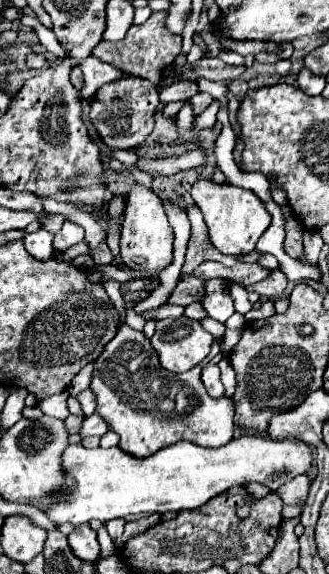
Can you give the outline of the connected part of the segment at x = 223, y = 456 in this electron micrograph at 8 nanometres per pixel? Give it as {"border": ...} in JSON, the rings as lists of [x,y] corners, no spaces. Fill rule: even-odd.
{"border":[[[241,436],[233,438],[229,444],[221,448],[203,448],[191,442],[175,442],[171,446],[161,448],[151,458],[135,458],[121,448],[85,448],[83,444],[69,444],[61,456],[63,472],[75,480],[71,488],[57,488],[49,496],[39,500],[31,500],[35,506],[43,506],[43,512],[49,520],[59,528],[61,524],[87,524],[91,520],[101,520],[103,524],[113,518],[123,518],[126,521],[138,519],[148,514],[165,514],[165,512],[179,512],[179,510],[195,510],[203,506],[207,500],[215,498],[217,494],[229,490],[231,486],[247,486],[249,482],[263,482],[269,490],[277,490],[287,480],[305,474],[311,466],[311,448],[299,440],[271,440],[263,436]]]}

